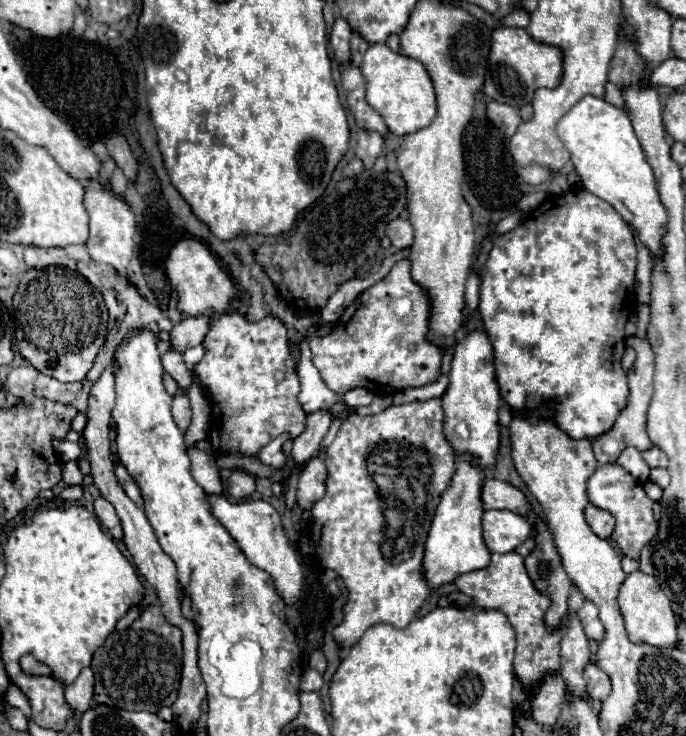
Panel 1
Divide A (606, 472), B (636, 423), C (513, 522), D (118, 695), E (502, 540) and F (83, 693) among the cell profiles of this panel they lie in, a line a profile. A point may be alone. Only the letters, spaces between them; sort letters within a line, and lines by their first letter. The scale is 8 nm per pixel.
A
B
C E
D
F

